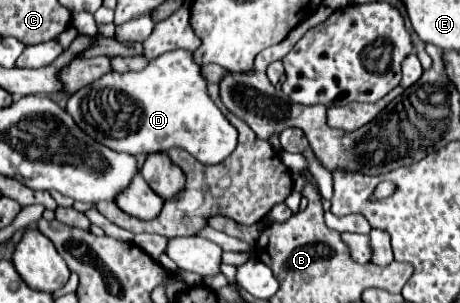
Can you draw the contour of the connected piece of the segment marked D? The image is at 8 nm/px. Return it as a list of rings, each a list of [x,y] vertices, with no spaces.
[[[184,49],[168,51],[148,63],[146,69],[134,73],[106,73],[98,81],[90,85],[90,89],[82,87],[78,89],[68,105],[66,111],[72,115],[72,119],[98,143],[110,147],[112,151],[124,151],[130,155],[138,153],[158,153],[168,151],[172,147],[182,147],[190,155],[194,155],[204,165],[216,165],[222,163],[236,147],[238,131],[226,121],[226,117],[220,113],[220,109],[212,103],[212,99],[206,95],[206,81],[200,73],[200,67],[194,63],[192,53]]]

